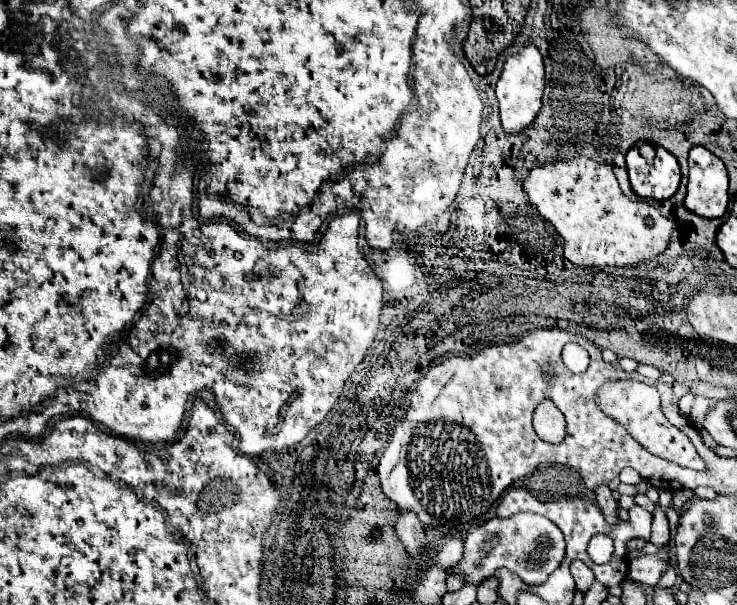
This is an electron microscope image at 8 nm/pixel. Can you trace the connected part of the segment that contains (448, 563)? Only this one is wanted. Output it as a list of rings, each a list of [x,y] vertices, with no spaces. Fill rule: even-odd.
[[[450,535],[438,555],[434,557],[434,565],[440,565],[444,569],[454,567],[456,561],[460,561],[464,555],[464,537],[462,535]]]

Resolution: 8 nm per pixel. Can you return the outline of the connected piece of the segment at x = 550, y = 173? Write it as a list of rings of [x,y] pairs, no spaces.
[[[584,155],[536,165],[522,181],[522,189],[530,191],[534,209],[556,227],[560,237],[566,237],[566,259],[578,265],[640,263],[662,251],[676,227],[650,203],[630,201],[620,191],[610,165]]]

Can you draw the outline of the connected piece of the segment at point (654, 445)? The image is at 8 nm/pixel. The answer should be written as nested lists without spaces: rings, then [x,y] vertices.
[[[624,379],[624,381],[614,381],[614,383],[606,383],[600,393],[598,393],[598,405],[602,407],[604,413],[608,413],[610,417],[614,417],[618,423],[622,423],[628,433],[650,453],[664,457],[672,463],[678,463],[682,467],[690,467],[690,469],[698,469],[698,471],[706,471],[706,463],[704,459],[700,459],[698,451],[694,449],[692,441],[674,425],[668,423],[668,419],[662,415],[660,411],[660,395],[656,391],[656,387],[646,385],[638,379]]]

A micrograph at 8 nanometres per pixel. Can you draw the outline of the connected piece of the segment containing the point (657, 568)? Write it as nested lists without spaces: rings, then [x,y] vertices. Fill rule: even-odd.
[[[666,545],[666,551],[662,551],[660,555],[640,555],[630,559],[628,563],[628,577],[634,579],[636,583],[646,583],[646,585],[656,585],[662,571],[666,569],[670,561],[670,551]]]

